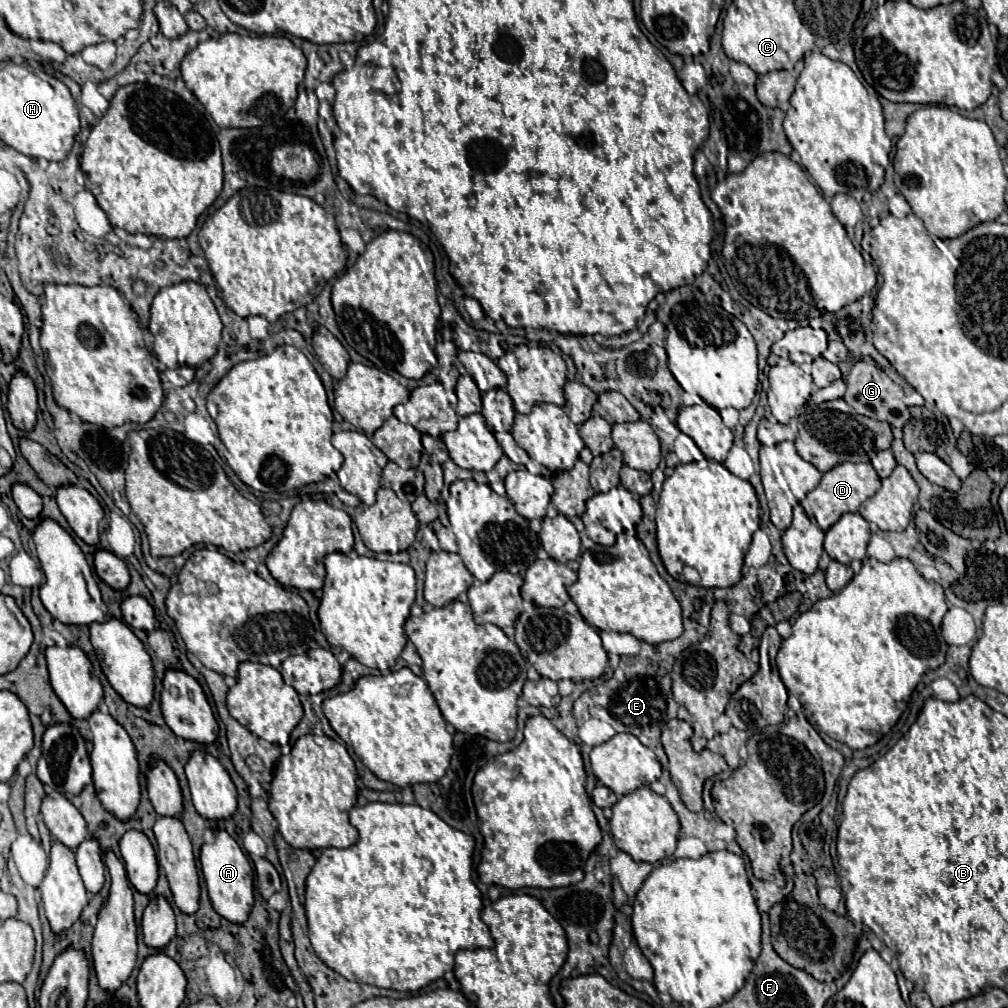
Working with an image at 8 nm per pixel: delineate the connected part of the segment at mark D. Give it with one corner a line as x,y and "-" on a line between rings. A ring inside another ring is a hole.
840,463
834,469
826,471
822,475
822,481
818,483
816,489
812,489
804,499
802,499
802,507
806,511
808,517
814,517
820,525
822,531
830,529
830,525
834,525
844,513
848,511
858,511
860,503
864,503
864,499
872,497
876,491
880,489
880,477
876,475
874,467
870,463

